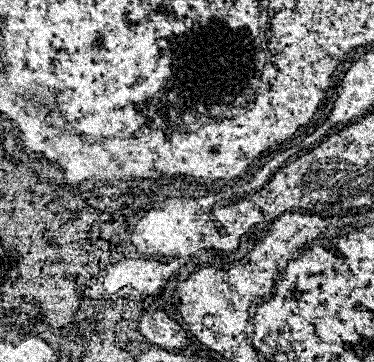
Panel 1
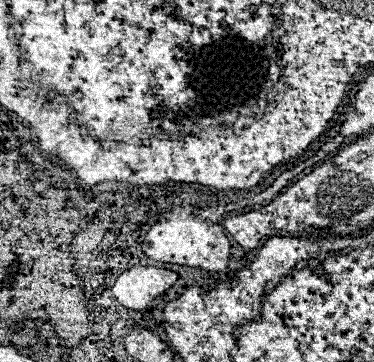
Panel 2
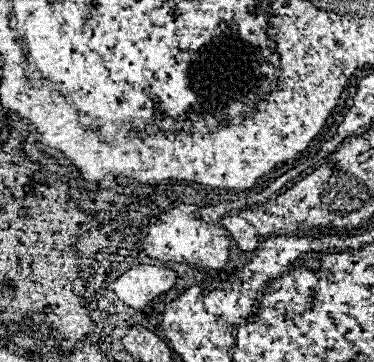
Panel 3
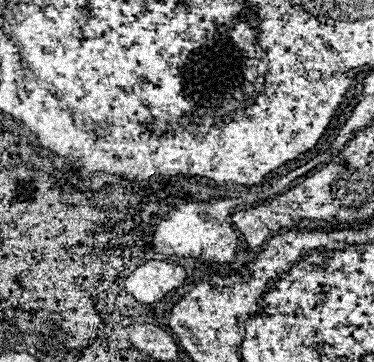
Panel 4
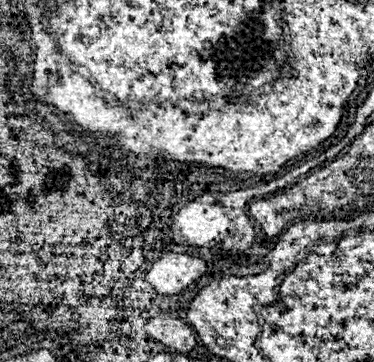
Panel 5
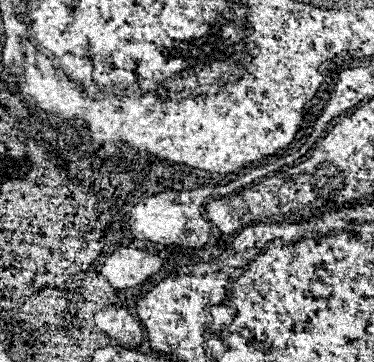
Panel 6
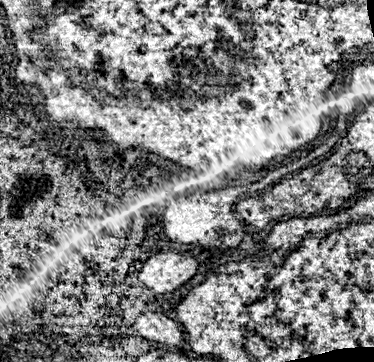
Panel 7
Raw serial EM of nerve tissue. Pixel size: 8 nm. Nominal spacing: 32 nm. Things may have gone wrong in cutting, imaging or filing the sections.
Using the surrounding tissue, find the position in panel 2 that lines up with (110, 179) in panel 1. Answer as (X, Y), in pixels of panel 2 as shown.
(122, 186)

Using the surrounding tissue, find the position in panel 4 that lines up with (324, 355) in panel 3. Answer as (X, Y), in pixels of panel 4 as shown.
(333, 352)

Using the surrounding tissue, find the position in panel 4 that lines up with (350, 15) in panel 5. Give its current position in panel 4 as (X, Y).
(319, 33)

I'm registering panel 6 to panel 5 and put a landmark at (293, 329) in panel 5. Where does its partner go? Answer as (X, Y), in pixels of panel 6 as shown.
(243, 330)

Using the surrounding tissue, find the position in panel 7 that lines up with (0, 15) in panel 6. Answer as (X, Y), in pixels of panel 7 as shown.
(8, 36)

